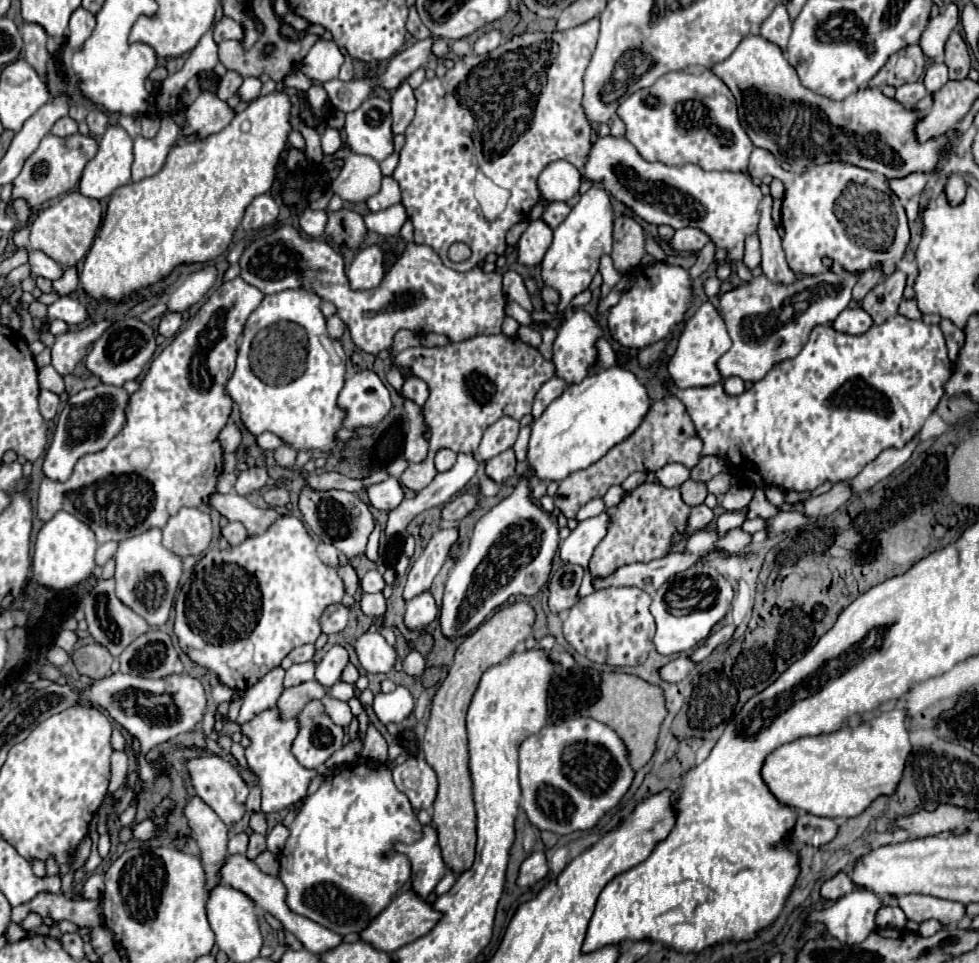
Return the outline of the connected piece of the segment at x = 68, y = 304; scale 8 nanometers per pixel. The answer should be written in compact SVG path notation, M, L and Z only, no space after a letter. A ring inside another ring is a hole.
M61 297L59 301L47 305L47 317L53 319L63 319L67 325L79 325L85 319L89 319L89 311L71 297Z

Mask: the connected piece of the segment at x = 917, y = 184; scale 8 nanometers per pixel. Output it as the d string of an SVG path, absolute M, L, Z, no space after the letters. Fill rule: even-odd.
M913 173L911 177L891 179L889 185L891 185L893 193L905 203L905 201L909 201L911 197L915 197L915 195L919 195L923 191L923 187L925 187L925 183L927 183L929 177L931 175L925 175L925 173Z

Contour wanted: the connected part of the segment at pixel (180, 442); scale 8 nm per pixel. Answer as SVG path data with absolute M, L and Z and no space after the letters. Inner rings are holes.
M241 277L221 283L221 287L213 291L197 315L187 321L173 343L155 357L145 379L141 381L141 389L131 395L127 425L103 449L103 453L83 457L83 461L75 465L75 473L63 483L47 479L41 481L37 497L37 519L49 521L57 511L67 511L87 523L99 543L105 543L123 541L135 533L143 533L143 529L149 529L151 525L163 529L169 517L175 515L181 507L199 507L209 511L207 505L199 501L199 497L215 493L215 483L223 471L217 435L225 427L233 407L231 397L223 393L223 385L227 383L227 377L231 377L231 369L235 369L237 339L243 331L243 325L247 317L259 307L261 299L263 293L257 287L245 283ZM139 449L147 449L149 461L145 461L145 465L131 461L137 457Z

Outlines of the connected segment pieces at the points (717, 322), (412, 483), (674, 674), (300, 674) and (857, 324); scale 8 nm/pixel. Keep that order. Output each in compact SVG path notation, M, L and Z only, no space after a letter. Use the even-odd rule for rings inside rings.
M703 303L697 313L687 321L685 331L679 339L677 351L669 361L669 373L679 389L689 389L689 387L709 387L715 383L721 383L723 377L717 369L717 359L729 351L731 339L727 333L727 327L723 323L723 317L719 315L717 307L713 303Z
M501 333L499 335L475 335L467 341L447 343L443 347L433 347L433 349L409 347L409 349L397 353L391 359L389 367L393 363L399 369L409 369L415 377L423 379L429 385L429 399L427 399L425 411L423 411L431 432L428 456L419 464L409 465L400 480L404 487L413 489L416 493L419 493L434 479L436 472L432 470L428 476L427 463L434 463L434 457L441 447L449 447L451 451L459 451L459 453L475 451L479 447L479 441L481 441L481 435L485 433L485 429L489 425L493 425L499 417L513 417L519 421L523 415L529 415L535 393L539 391L539 387L545 381L549 381L555 375L553 373L555 365L551 361L543 359L535 347L523 343L517 337L505 337Z
M685 655L685 657L677 657L677 659L673 659L669 665L665 665L665 667L661 669L661 677L663 677L665 681L677 683L677 681L685 679L693 667L695 667L695 663L691 661L689 655Z
M305 661L305 663L297 663L297 665L291 665L287 669L287 675L285 675L285 687L291 687L291 685L299 685L303 681L311 681L313 675L315 675L315 667L317 663L315 661Z
M847 307L833 321L833 327L839 333L847 333L847 335L863 335L871 325L873 325L873 319L863 309L857 309L857 307L855 309Z

